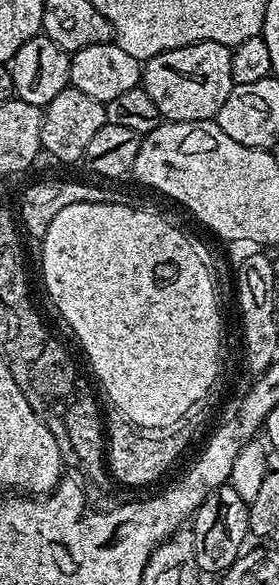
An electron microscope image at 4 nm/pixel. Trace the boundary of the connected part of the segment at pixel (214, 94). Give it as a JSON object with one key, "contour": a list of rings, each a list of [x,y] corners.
{"contour":[[[196,42],[183,48],[159,52],[159,56],[144,59],[141,68],[141,87],[151,96],[166,122],[207,122],[216,119],[223,100],[231,96],[230,47],[218,42]]]}

